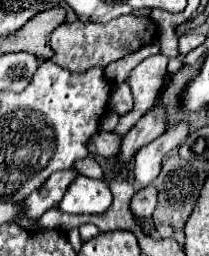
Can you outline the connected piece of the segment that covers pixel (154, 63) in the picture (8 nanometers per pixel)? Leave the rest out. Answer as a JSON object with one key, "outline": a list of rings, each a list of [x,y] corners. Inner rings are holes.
{"outline":[[[149,56],[145,58],[137,68],[133,68],[133,72],[129,74],[129,86],[135,98],[135,108],[119,118],[119,124],[115,128],[115,132],[119,132],[121,136],[125,136],[139,120],[139,116],[143,116],[159,98],[161,86],[165,82],[165,74],[167,74],[167,56]]]}

